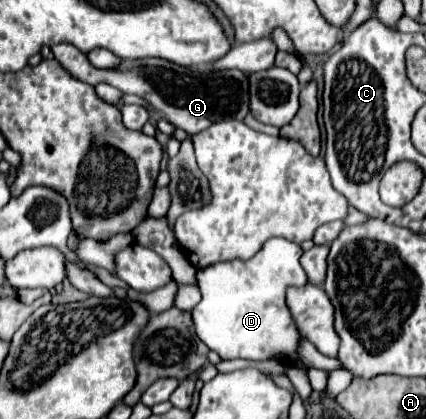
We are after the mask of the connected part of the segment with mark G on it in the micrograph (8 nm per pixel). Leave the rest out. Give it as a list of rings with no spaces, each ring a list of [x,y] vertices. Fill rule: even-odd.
[[[54,44],[52,54],[62,64],[62,68],[66,68],[66,72],[70,72],[80,82],[86,82],[90,86],[106,82],[126,94],[146,98],[154,106],[154,110],[158,110],[176,128],[186,130],[190,136],[222,120],[244,120],[246,114],[250,112],[250,100],[248,100],[250,74],[236,68],[196,72],[162,58],[142,58],[142,60],[122,58],[116,68],[94,68],[88,62],[86,54],[82,54],[72,44]]]

